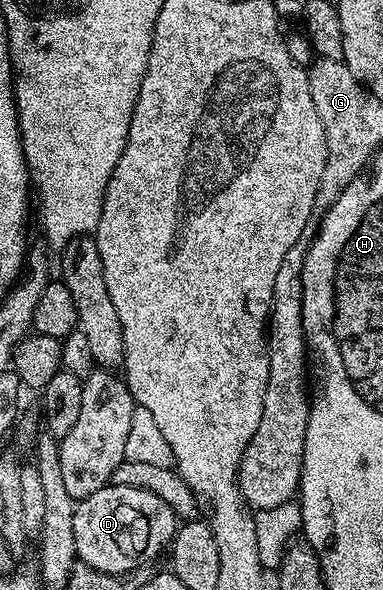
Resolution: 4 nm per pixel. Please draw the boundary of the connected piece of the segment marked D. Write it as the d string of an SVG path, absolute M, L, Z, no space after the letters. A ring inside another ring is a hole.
M111 484L97 490L89 498L78 501L73 518L75 555L82 563L108 574L126 574L144 562L151 562L159 551L166 549L175 535L175 511L157 494L137 490L133 486Z

